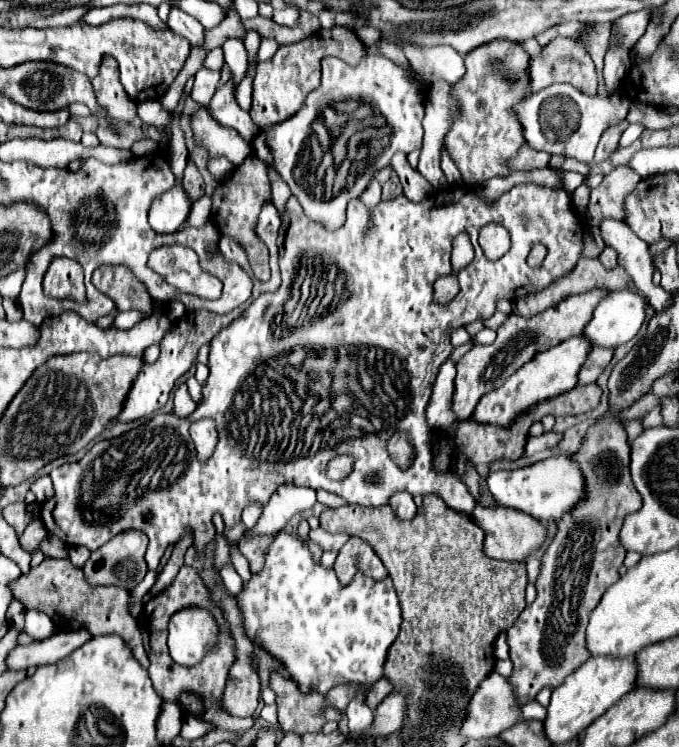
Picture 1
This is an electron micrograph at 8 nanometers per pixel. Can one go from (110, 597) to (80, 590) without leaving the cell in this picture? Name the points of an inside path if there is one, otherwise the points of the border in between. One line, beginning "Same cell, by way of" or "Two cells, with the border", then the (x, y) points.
Same cell, by way of (95, 596)

